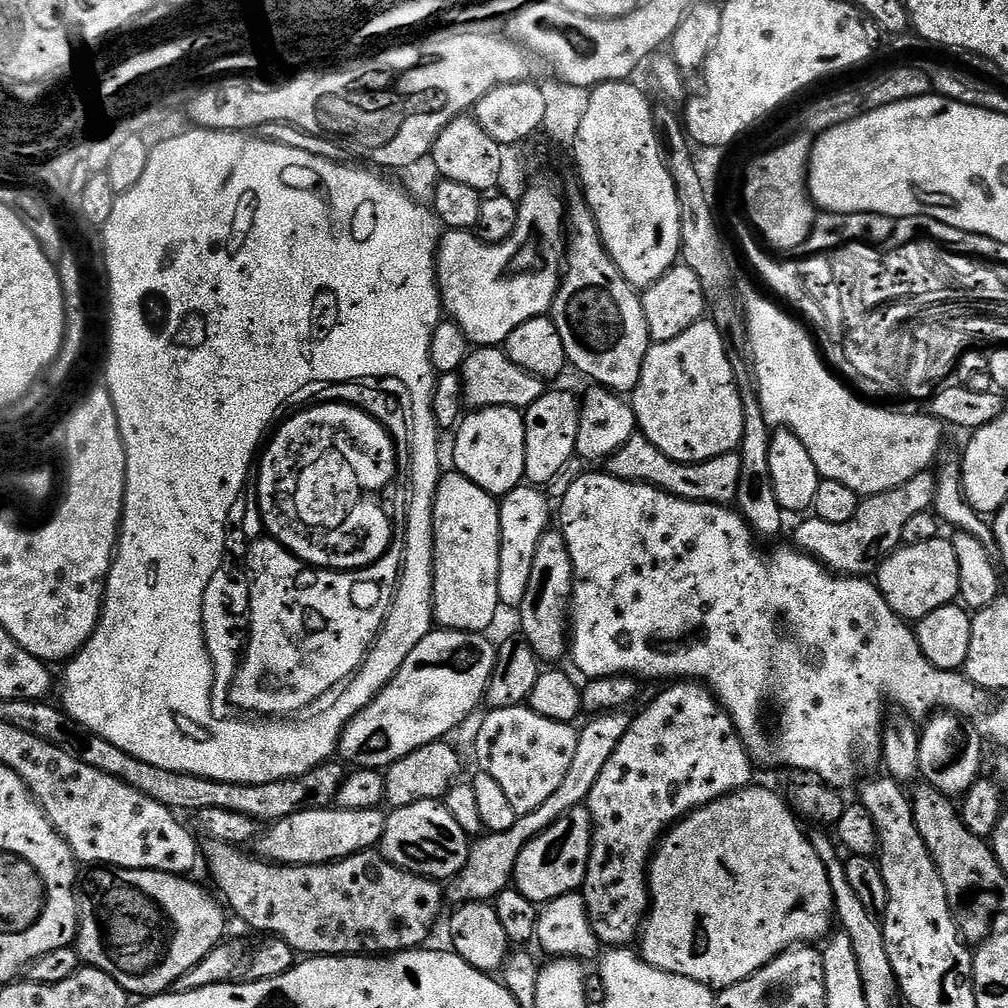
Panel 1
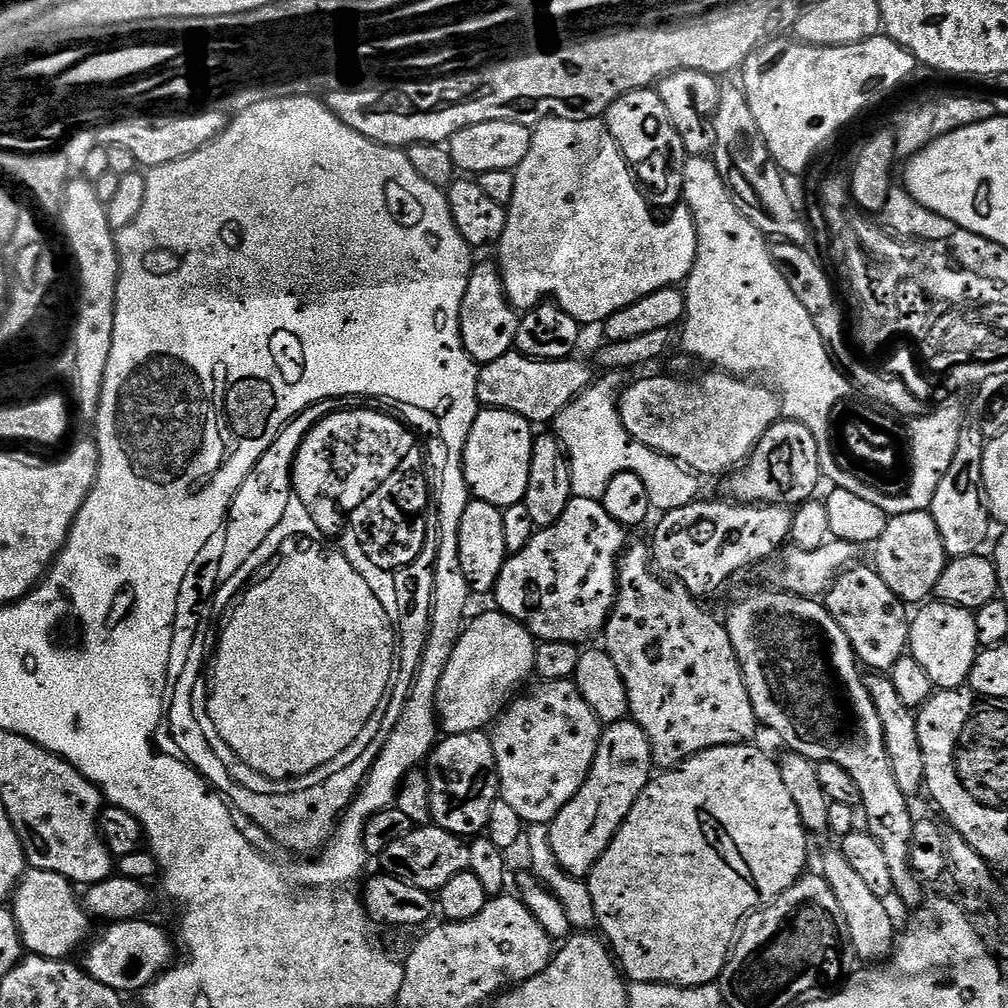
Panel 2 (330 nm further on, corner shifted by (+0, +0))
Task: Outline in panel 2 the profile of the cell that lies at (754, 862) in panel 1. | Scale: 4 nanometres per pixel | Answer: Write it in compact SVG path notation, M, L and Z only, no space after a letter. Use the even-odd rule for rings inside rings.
M747 743L711 748L684 760L674 769L661 771L649 780L638 802L634 802L630 814L622 822L618 834L614 834L610 846L588 873L586 883L593 899L599 931L614 953L614 959L623 975L632 984L673 984L675 988L701 988L703 984L716 984L720 979L720 971L728 960L728 954L734 947L742 921L763 908L766 902L774 901L783 892L790 890L790 886L794 886L805 875L810 833L798 814L798 806L794 806L794 798L790 798L782 782L779 763L752 747L751 743Z

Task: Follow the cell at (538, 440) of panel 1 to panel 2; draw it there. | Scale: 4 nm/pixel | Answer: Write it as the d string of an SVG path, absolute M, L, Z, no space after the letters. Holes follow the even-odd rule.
M719 370L704 371L708 372L694 377L693 380L679 380L676 376L648 376L645 380L634 381L629 388L627 385L621 391L618 401L620 418L622 426L626 426L633 438L650 450L669 456L701 477L723 477L741 467L752 455L753 448L764 437L766 430L770 430L781 419L780 402L771 387L763 383L737 378Z

